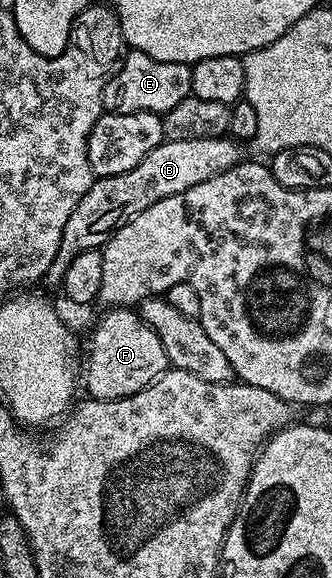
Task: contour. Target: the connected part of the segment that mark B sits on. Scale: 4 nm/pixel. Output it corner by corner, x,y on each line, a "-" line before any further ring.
231,137
167,139
159,143
157,149
153,149
145,157
141,157
141,161
137,161
137,165
133,165
133,169
129,169
125,173
96,178
95,182
91,184
91,188
81,197
81,201
77,201
77,209
73,209
73,213
69,213
69,221
65,221
65,233
61,233
61,245
57,249
57,257
53,257
53,265
49,265
45,283
58,288
63,282
65,269
69,269
69,265
73,261
73,257
77,257
77,253
100,250
111,240
111,235
117,228
128,223
133,217
137,217
137,213
149,209
149,205
153,205
165,197
173,197
173,193
185,193
185,189
189,189
193,185
201,185
201,181
209,181
209,177
213,177
217,173
225,173
225,169
230,167
236,167
241,162
239,148
241,148
240,144

